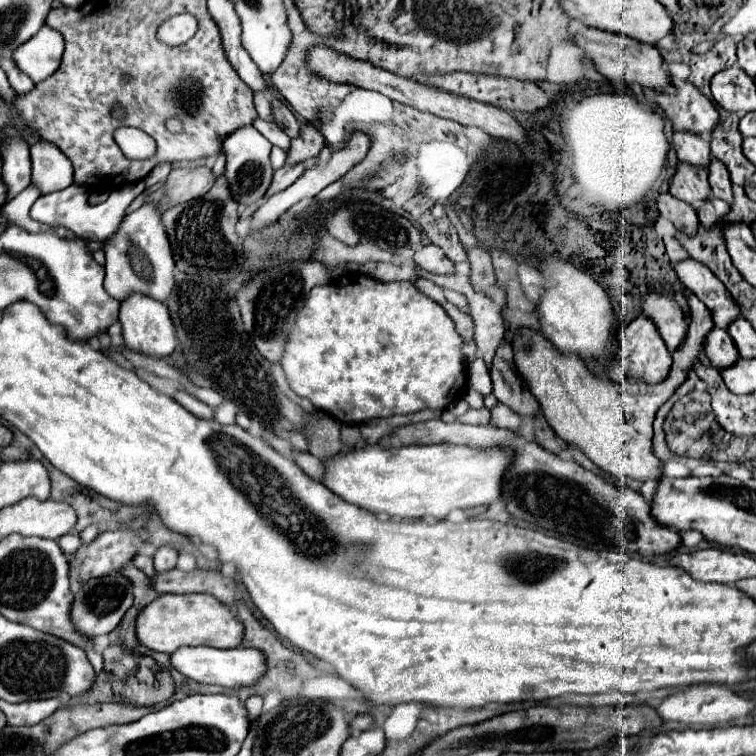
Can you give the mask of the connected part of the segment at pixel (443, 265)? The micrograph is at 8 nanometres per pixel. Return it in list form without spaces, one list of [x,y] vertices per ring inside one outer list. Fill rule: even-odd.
[[[428,244],[428,246],[420,248],[420,250],[416,250],[416,252],[414,252],[414,262],[416,262],[422,270],[426,270],[426,272],[430,272],[430,274],[454,274],[454,272],[456,272],[454,264],[452,264],[452,262],[446,258],[446,254],[444,254],[438,246],[434,246],[434,244]]]

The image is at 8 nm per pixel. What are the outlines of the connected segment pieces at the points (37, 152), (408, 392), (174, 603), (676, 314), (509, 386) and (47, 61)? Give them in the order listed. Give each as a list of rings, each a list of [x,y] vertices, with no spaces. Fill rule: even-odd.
[[[22,134],[30,144],[32,156],[32,184],[40,194],[64,190],[72,184],[72,164],[56,146],[36,138],[34,134]]]
[[[348,272],[324,286],[314,286],[304,308],[300,310],[296,324],[292,326],[292,334],[288,336],[284,354],[280,358],[280,364],[284,368],[286,380],[290,384],[290,388],[302,396],[308,398],[318,410],[324,410],[326,414],[334,416],[338,422],[344,424],[362,424],[368,422],[372,418],[386,418],[386,416],[396,416],[396,414],[410,414],[410,412],[420,412],[424,408],[432,408],[432,410],[444,410],[446,406],[450,406],[454,400],[460,400],[466,392],[466,378],[468,378],[468,368],[462,356],[462,338],[454,328],[452,318],[444,312],[444,308],[440,304],[436,304],[434,300],[430,300],[428,296],[424,296],[422,292],[418,292],[414,288],[414,284],[410,282],[380,282],[372,276],[364,276],[358,272]]]
[[[162,594],[140,612],[136,636],[150,650],[166,654],[172,654],[182,646],[236,648],[244,638],[244,624],[212,594]]]
[[[650,292],[642,298],[640,310],[644,316],[648,316],[654,322],[654,326],[656,326],[660,338],[664,340],[664,344],[668,346],[668,350],[670,352],[678,350],[686,336],[686,330],[688,330],[686,328],[688,324],[684,320],[680,306],[666,296]]]
[[[510,344],[496,350],[490,376],[492,376],[492,388],[494,388],[492,394],[498,398],[498,402],[506,404],[520,416],[540,414],[540,406],[536,398],[530,394],[526,382],[518,376],[518,372],[514,372]]]
[[[42,26],[38,34],[34,34],[28,42],[16,48],[14,60],[20,64],[34,82],[42,82],[52,72],[58,70],[64,52],[64,38],[58,30],[50,26]]]

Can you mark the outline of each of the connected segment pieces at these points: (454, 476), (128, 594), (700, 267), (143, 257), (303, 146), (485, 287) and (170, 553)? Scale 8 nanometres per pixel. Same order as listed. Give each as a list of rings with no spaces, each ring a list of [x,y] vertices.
[[[366,444],[360,450],[352,450],[346,454],[336,454],[324,462],[322,484],[330,488],[336,496],[364,508],[372,514],[388,514],[390,518],[422,518],[432,516],[442,520],[454,508],[472,508],[480,504],[490,504],[500,498],[500,474],[504,474],[504,454],[500,450],[472,450],[464,446],[400,446],[400,448],[382,448],[380,444]]]
[[[106,574],[102,578],[90,578],[86,580],[78,594],[74,596],[74,602],[72,602],[72,610],[70,610],[70,618],[74,622],[74,628],[76,632],[88,636],[88,638],[96,638],[96,636],[102,636],[102,634],[108,634],[112,632],[118,622],[122,620],[122,616],[126,614],[126,610],[132,606],[132,582],[128,578],[124,578],[122,574]]]
[[[686,258],[674,266],[680,282],[692,290],[710,310],[714,324],[718,328],[726,328],[732,318],[736,318],[738,306],[734,304],[734,298],[728,294],[726,286],[698,260]]]
[[[154,202],[144,204],[142,208],[138,208],[132,214],[126,214],[120,230],[106,242],[106,280],[104,286],[108,290],[108,294],[112,298],[116,298],[118,302],[124,302],[130,294],[144,294],[150,296],[158,302],[164,302],[172,288],[174,288],[174,258],[172,258],[172,250],[170,250],[170,242],[166,238],[164,226],[160,222],[160,212],[156,210]]]
[[[308,124],[302,128],[300,136],[292,140],[292,146],[288,150],[286,164],[298,164],[298,162],[308,162],[310,158],[318,156],[318,152],[324,148],[324,136],[318,128],[318,124]]]
[[[468,250],[468,258],[470,258],[470,266],[472,266],[472,286],[476,292],[488,294],[488,290],[496,284],[496,276],[494,276],[494,268],[492,268],[492,258],[482,252],[482,250]]]
[[[160,546],[154,554],[154,568],[156,572],[164,572],[164,570],[172,570],[176,566],[176,558],[178,552],[170,546]]]

